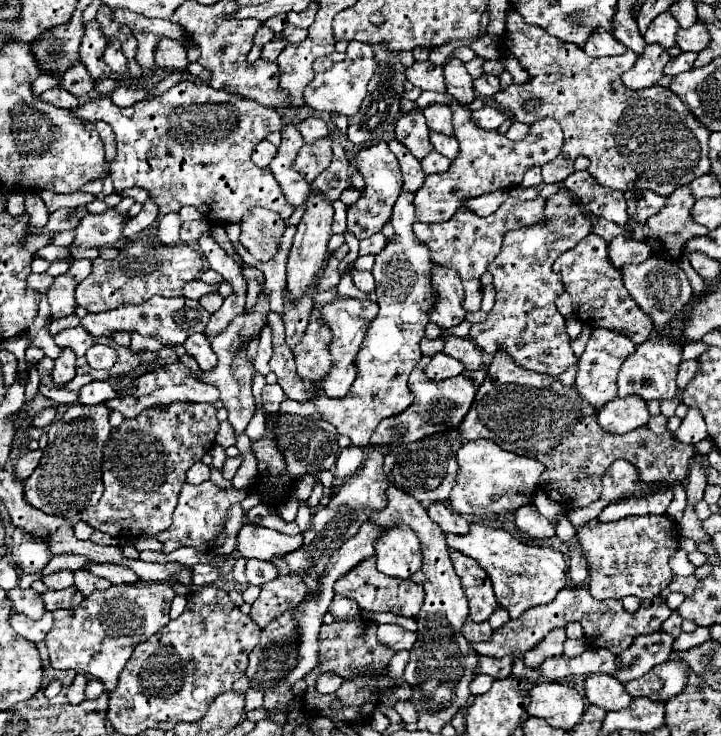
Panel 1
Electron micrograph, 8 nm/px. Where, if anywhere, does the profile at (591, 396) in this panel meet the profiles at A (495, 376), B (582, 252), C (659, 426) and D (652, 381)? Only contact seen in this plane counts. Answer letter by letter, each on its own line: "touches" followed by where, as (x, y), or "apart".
A: touches (583, 399)
B: touches (616, 331)
C: apart
D: touches (620, 368)

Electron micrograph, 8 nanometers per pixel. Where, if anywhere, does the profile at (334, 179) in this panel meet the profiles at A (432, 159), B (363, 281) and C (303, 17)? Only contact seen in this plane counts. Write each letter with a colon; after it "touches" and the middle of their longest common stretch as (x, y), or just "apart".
A: apart
B: apart
C: apart

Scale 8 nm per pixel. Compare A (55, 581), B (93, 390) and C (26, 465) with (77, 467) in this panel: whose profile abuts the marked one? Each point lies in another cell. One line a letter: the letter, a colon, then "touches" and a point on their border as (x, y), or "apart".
A: apart
B: touches (91, 404)
C: touches (34, 468)

